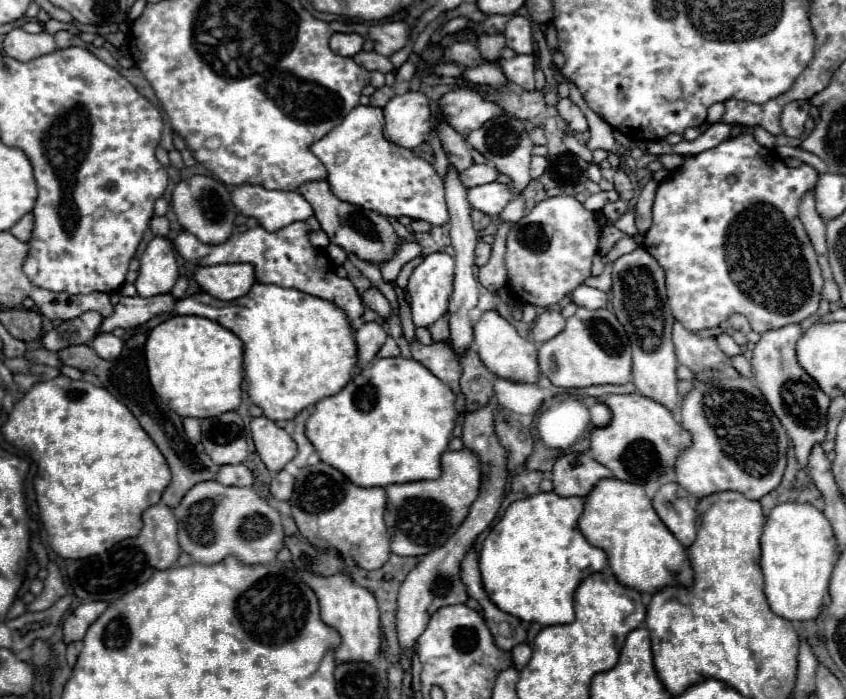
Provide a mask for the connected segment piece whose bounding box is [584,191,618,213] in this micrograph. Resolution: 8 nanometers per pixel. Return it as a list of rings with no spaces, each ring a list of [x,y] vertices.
[[[600,191],[600,193],[596,193],[596,195],[590,195],[590,197],[586,199],[584,207],[596,213],[596,211],[600,211],[600,209],[602,209],[606,203],[610,203],[610,201],[618,201],[618,193],[616,193],[616,191]]]

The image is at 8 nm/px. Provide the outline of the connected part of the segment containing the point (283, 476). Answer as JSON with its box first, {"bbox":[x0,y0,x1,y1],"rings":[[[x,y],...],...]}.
{"bbox":[270,471,294,501],"rings":[[[280,471],[272,483],[270,483],[270,491],[276,499],[280,501],[288,501],[292,491],[294,491],[294,477],[288,473],[288,471]]]}

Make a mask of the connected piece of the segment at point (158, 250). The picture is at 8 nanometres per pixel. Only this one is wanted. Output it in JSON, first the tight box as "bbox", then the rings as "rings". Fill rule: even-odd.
{"bbox":[136,237,178,297],"rings":[[[154,237],[140,257],[136,289],[140,297],[170,293],[178,279],[174,249],[166,237]]]}

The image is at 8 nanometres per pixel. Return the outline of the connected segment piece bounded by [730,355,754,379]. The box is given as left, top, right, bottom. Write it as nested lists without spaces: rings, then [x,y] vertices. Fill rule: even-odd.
[[[738,355],[738,357],[730,357],[730,363],[738,369],[738,373],[740,375],[744,375],[744,377],[754,377],[754,371],[752,371],[752,365],[750,365],[750,361],[744,357],[744,355]]]

